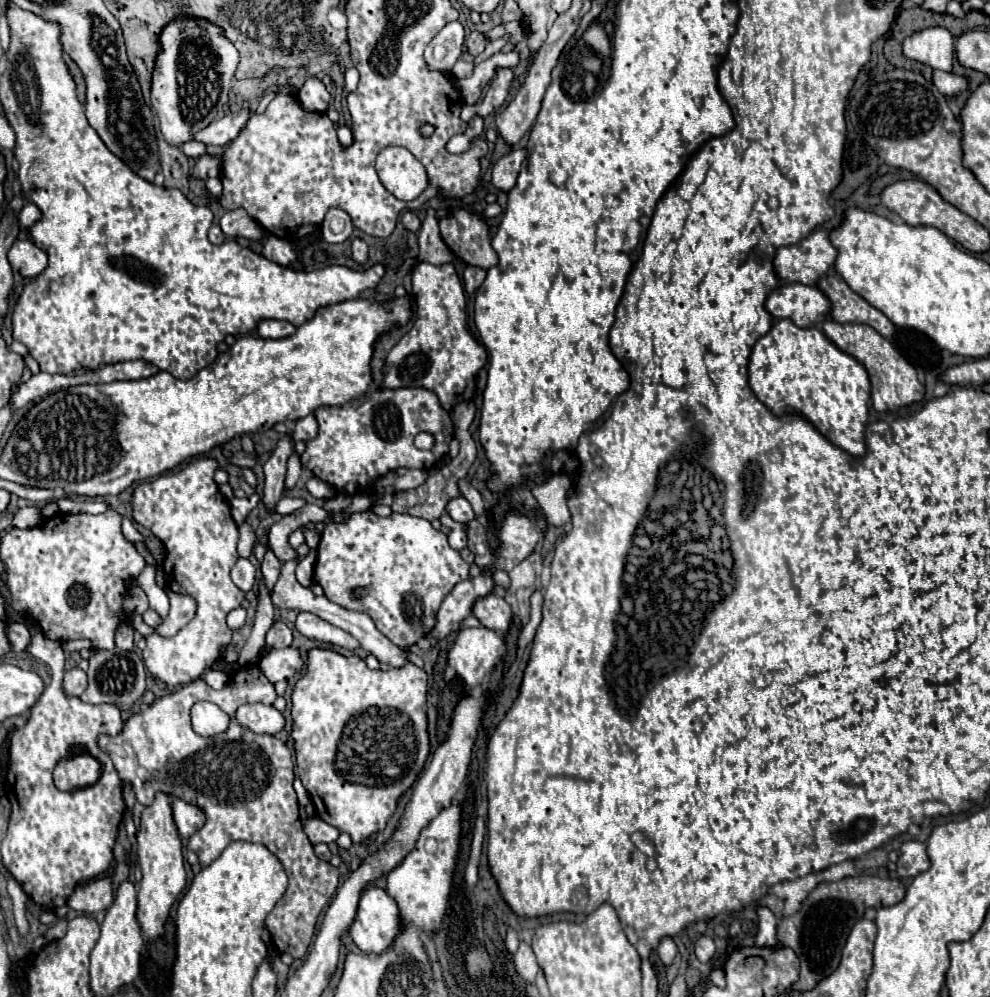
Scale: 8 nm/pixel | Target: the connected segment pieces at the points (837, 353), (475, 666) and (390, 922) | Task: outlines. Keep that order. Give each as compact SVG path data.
M777 320L753 346L749 384L775 416L797 414L843 452L851 456L865 454L863 432L869 418L867 370L853 356L841 352L819 328L797 328L789 320Z
M461 628L453 648L449 650L447 662L457 670L457 674L469 684L479 686L495 662L505 654L503 640L489 628Z
M367 886L361 892L357 916L349 928L353 942L363 952L383 952L399 932L399 910L383 888Z

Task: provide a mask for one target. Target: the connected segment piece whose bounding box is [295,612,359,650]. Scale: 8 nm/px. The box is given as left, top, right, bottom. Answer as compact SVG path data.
M297 612L297 620L295 620L295 628L311 638L311 640L319 640L319 642L327 642L327 644L335 644L341 646L345 650L355 650L359 648L359 640L355 640L349 632L331 626L329 622L321 620L319 616L311 614L311 612Z

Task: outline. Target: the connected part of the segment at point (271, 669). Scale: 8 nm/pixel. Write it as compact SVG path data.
M263 646L257 664L263 670L263 674L267 676L267 680L271 684L275 684L279 680L293 676L301 668L301 656L291 646L285 650L275 650L275 648Z

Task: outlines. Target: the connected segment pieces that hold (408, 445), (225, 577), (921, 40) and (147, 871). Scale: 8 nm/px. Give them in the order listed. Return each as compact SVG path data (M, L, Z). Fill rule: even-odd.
M379 388L367 396L353 400L351 404L347 404L343 408L317 408L313 414L319 422L319 434L317 434L317 438L307 442L307 448L301 454L301 462L307 470L311 470L323 482L335 486L337 490L347 490L347 492L353 492L355 486L367 484L373 478L387 474L389 470L431 468L435 462L439 462L447 454L449 442L455 436L455 428L453 428L449 412L443 410L435 392L431 392L427 388L393 388L393 390ZM421 432L433 434L435 444L431 450L419 450L415 446L413 440Z
M203 458L203 460L195 460L191 462L187 468L183 468L177 474L165 474L159 476L155 482L151 484L141 484L135 492L133 492L133 518L149 528L165 546L167 556L163 560L163 570L165 570L165 580L167 586L173 592L181 592L181 594L189 594L197 600L197 614L195 618L183 628L179 630L175 636L171 638L163 638L159 634L147 636L147 646L143 650L143 660L145 666L149 668L149 672L159 680L165 682L169 688L175 686L185 686L193 680L197 680L219 656L219 648L227 646L231 642L231 628L227 626L225 618L231 610L239 608L241 602L245 600L245 592L239 590L231 576L229 570L231 566L237 562L239 554L237 554L237 524L231 518L229 512L229 502L223 498L223 494L219 492L217 484L213 482L213 474L217 470L217 462Z
M929 28L903 40L903 56L949 72L953 64L953 34L947 28Z
M157 792L151 806L147 806L141 814L141 826L137 832L137 856L143 872L143 880L139 884L137 894L137 920L141 932L155 940L163 934L163 924L167 920L171 904L177 900L181 890L185 888L185 860L183 860L183 844L173 820L171 796L167 792Z

